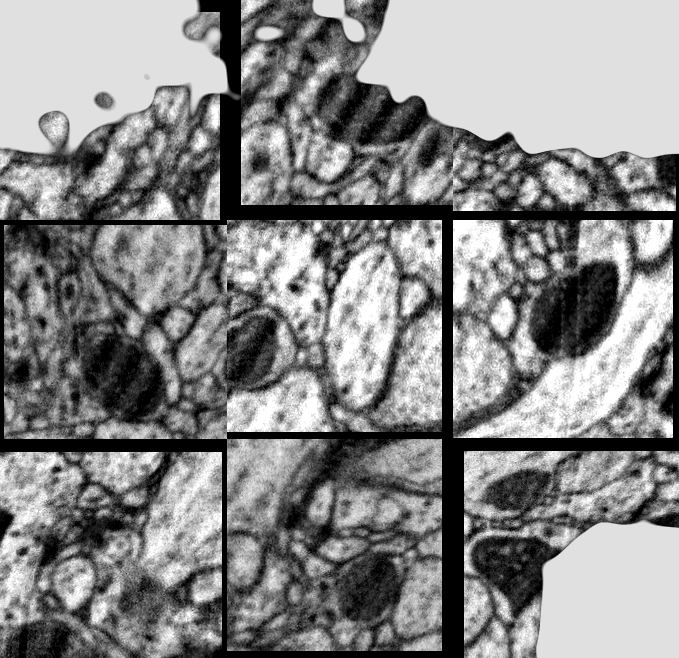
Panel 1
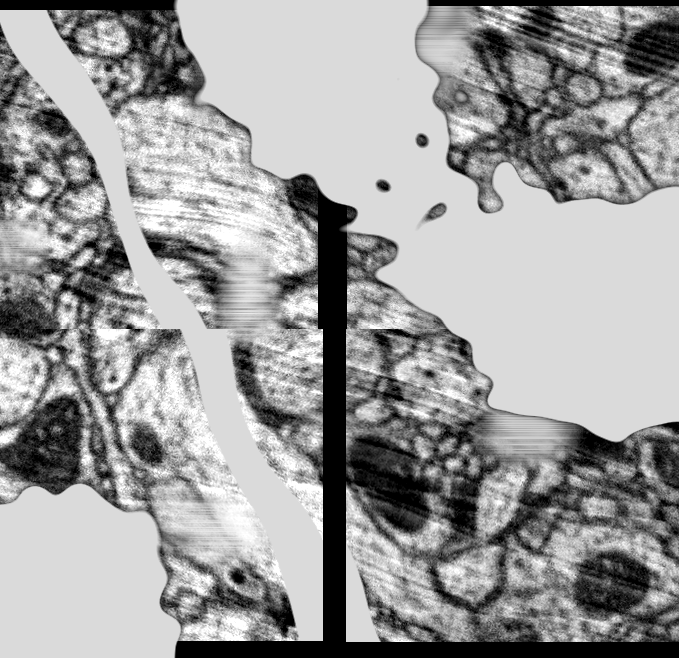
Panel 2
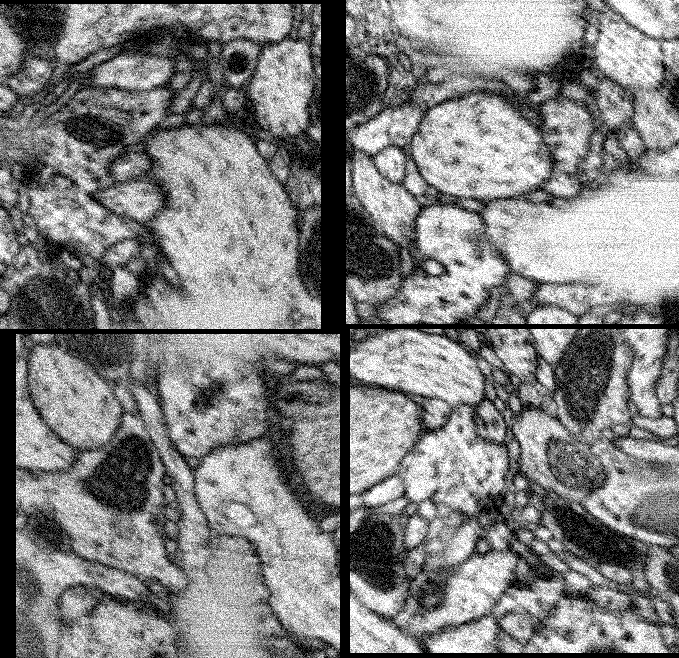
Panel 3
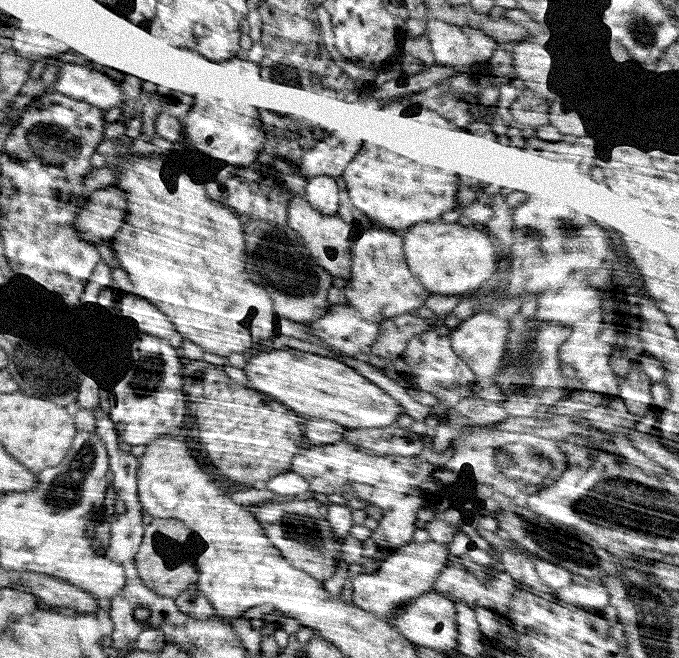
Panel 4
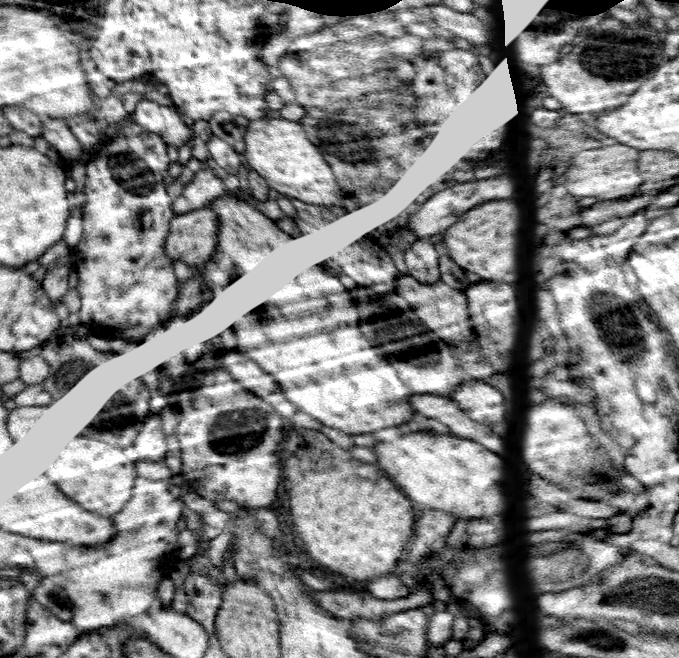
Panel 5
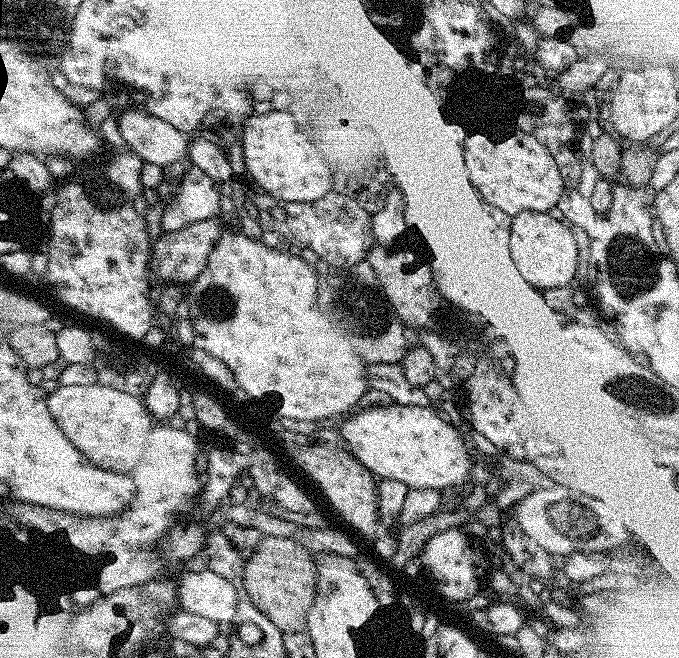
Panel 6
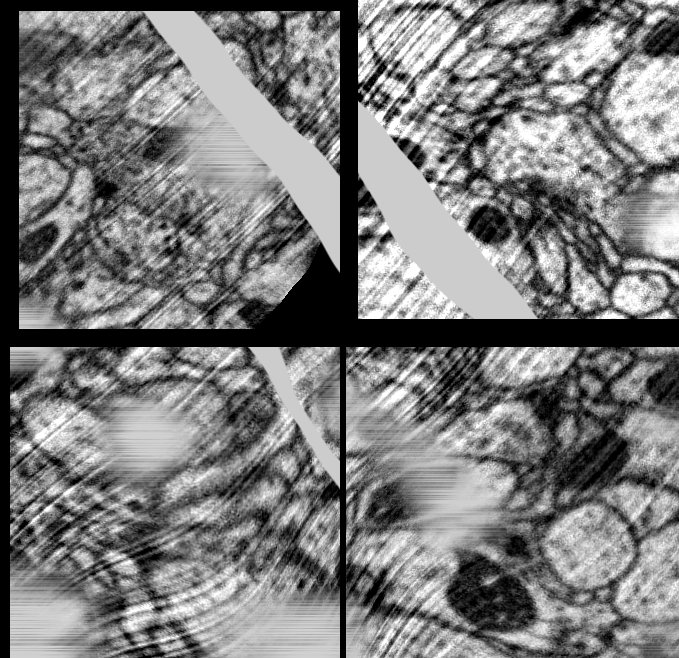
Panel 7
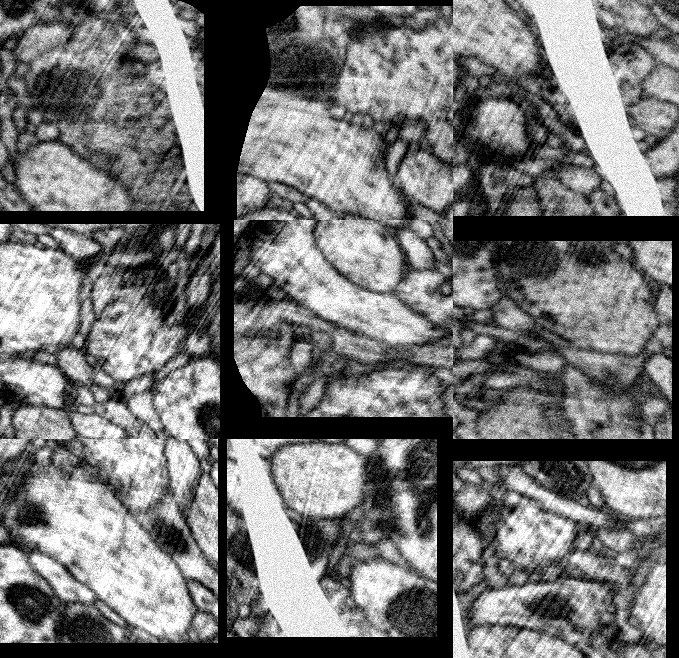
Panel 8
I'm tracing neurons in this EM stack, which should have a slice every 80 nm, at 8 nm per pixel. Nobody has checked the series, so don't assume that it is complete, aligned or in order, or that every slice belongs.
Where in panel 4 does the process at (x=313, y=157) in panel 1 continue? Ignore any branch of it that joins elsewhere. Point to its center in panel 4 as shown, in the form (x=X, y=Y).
(x=480, y=340)

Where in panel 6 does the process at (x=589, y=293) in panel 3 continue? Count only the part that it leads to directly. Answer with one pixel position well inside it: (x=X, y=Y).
(x=637, y=291)

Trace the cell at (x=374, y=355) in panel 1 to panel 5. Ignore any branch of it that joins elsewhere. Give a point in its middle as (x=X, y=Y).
(x=454, y=473)

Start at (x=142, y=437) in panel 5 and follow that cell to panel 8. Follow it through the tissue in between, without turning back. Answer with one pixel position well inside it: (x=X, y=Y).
(x=420, y=255)

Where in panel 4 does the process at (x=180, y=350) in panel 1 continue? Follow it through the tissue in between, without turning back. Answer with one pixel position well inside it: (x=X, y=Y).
(x=329, y=240)

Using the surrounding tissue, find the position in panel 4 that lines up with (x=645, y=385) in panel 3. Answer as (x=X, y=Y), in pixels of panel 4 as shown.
(x=591, y=357)

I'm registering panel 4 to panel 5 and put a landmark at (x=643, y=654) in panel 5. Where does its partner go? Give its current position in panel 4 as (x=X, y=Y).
(x=624, y=574)

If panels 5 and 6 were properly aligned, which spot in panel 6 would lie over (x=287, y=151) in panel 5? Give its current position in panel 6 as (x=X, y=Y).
(x=279, y=148)

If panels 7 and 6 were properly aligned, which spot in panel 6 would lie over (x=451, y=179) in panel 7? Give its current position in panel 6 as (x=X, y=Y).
(x=194, y=359)

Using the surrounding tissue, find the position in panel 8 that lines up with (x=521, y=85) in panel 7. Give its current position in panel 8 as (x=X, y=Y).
(x=85, y=391)

